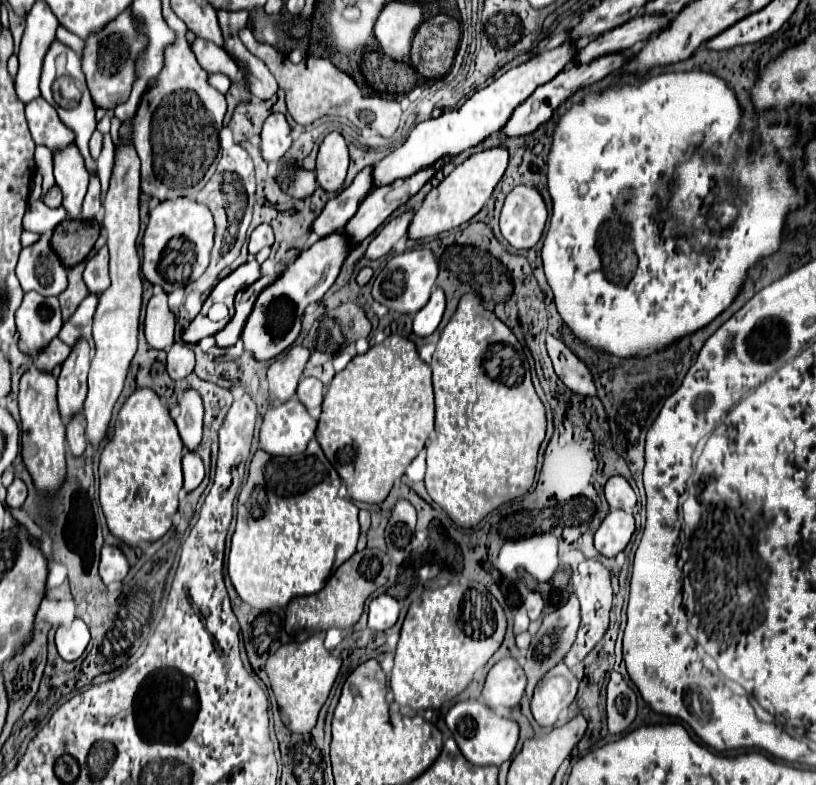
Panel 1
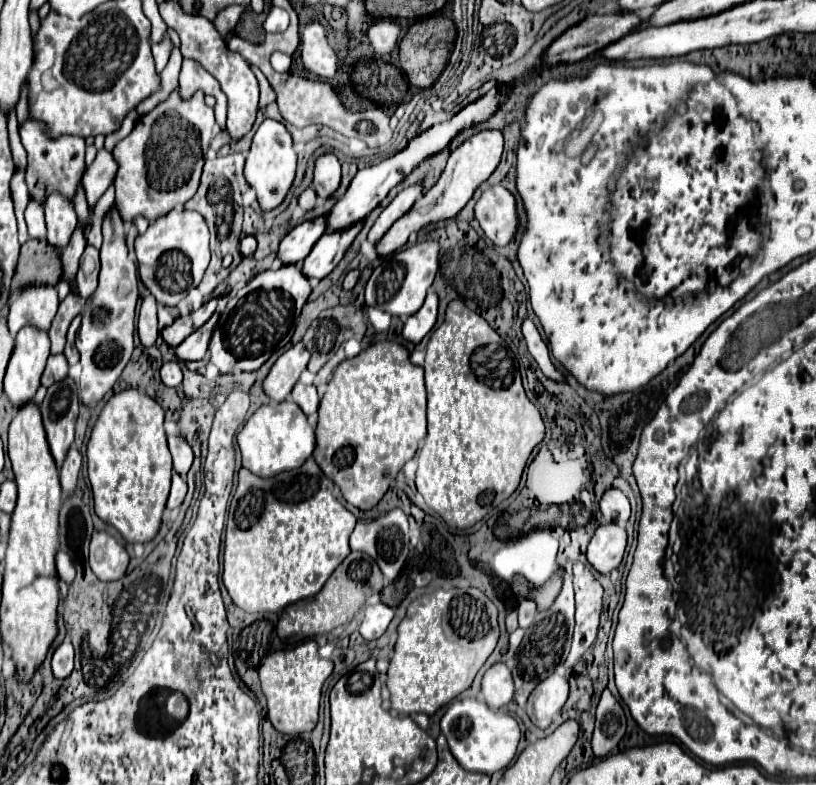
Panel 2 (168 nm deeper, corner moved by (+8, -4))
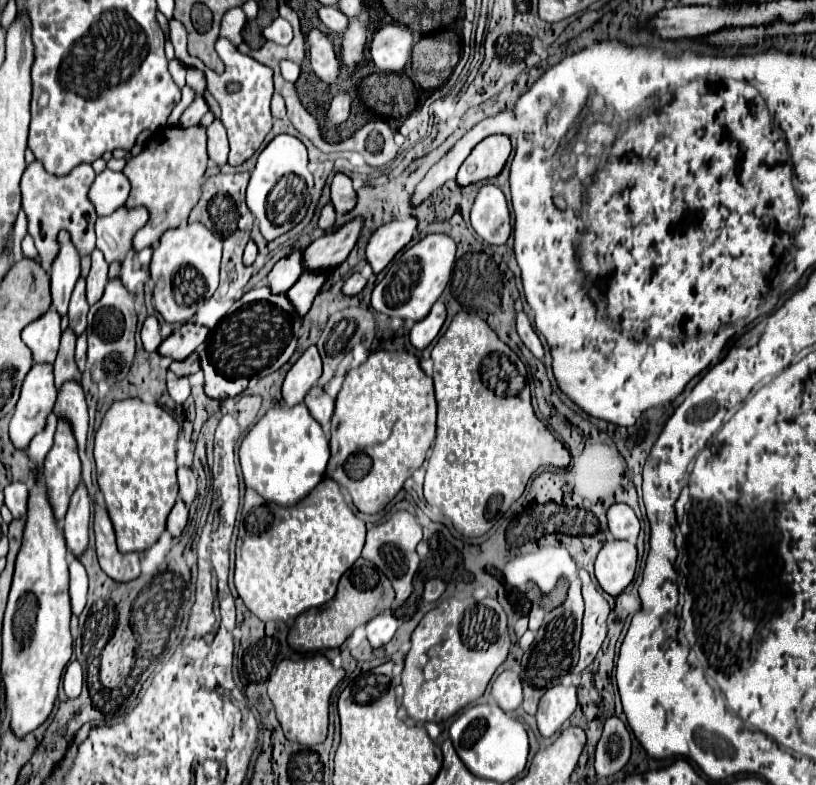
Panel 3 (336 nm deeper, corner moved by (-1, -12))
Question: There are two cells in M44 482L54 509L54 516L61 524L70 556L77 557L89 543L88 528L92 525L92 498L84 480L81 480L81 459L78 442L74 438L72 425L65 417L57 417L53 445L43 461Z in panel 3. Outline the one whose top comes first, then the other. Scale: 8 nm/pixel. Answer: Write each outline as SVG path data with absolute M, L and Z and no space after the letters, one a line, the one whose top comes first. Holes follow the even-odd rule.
M57 417L57 425L55 435L53 438L53 445L46 454L43 461L44 482L47 485L47 491L54 509L54 516L56 516L59 524L63 524L63 518L66 515L70 499L77 485L81 480L81 459L79 457L78 442L74 438L74 431L72 425L65 417Z
M80 480L80 484L71 496L61 526L69 554L72 557L79 556L86 550L89 543L88 528L92 525L90 518L92 506L92 498L89 496L87 485L84 480Z

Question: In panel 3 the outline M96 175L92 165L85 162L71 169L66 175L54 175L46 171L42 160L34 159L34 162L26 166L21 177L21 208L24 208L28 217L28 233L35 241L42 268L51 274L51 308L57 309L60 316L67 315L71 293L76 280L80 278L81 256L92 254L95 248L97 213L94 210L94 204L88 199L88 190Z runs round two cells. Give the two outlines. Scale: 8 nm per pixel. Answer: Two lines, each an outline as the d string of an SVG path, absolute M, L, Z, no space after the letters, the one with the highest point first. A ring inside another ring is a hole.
M34 159L27 165L21 177L21 208L28 217L28 233L35 241L39 254L39 262L46 272L51 272L51 266L58 254L58 233L68 230L80 256L92 254L95 248L95 223L97 213L94 204L88 199L88 190L97 173L90 163L80 163L66 175L54 175L46 171L42 160Z
M68 230L58 233L58 254L51 266L51 308L57 309L60 316L67 315L71 293L76 280L80 278L81 256L74 245Z

